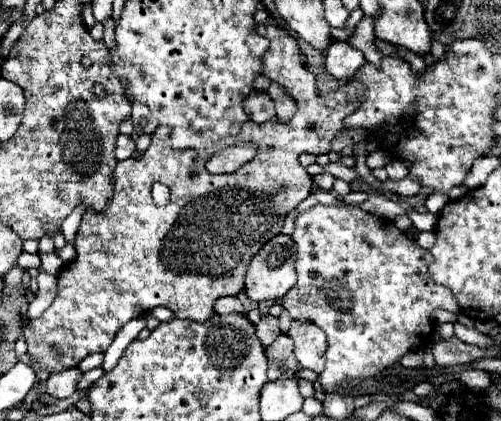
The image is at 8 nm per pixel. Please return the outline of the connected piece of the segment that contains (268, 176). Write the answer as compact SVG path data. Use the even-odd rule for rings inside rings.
M256 23L256 33L270 41L268 51L262 57L262 75L284 87L284 91L296 101L298 111L290 121L282 123L278 117L258 125L244 123L240 133L234 137L220 139L206 149L174 149L170 143L172 127L160 125L152 135L152 145L144 151L142 159L118 161L112 171L114 193L102 211L88 209L82 215L80 227L76 231L74 247L76 259L64 265L58 273L58 295L54 303L42 313L40 319L28 321L24 327L24 339L28 343L28 355L32 357L30 367L34 371L60 373L64 369L76 367L86 355L104 353L114 341L116 331L130 319L148 315L154 307L168 307L178 319L206 321L214 311L214 303L220 297L238 295L244 289L244 269L256 251L262 249L266 241L276 237L284 225L286 215L298 207L312 187L312 177L304 167L300 167L300 153L322 155L330 153L332 141L340 131L344 131L344 119L352 115L364 101L364 85L356 79L346 81L336 91L320 95L316 91L316 79L300 59L300 49L296 39L280 29L278 25ZM234 139L252 141L258 147L258 155L240 167L236 173L212 175L206 171L206 161L218 147L232 145ZM152 183L164 183L170 189L170 203L158 207L152 201Z

